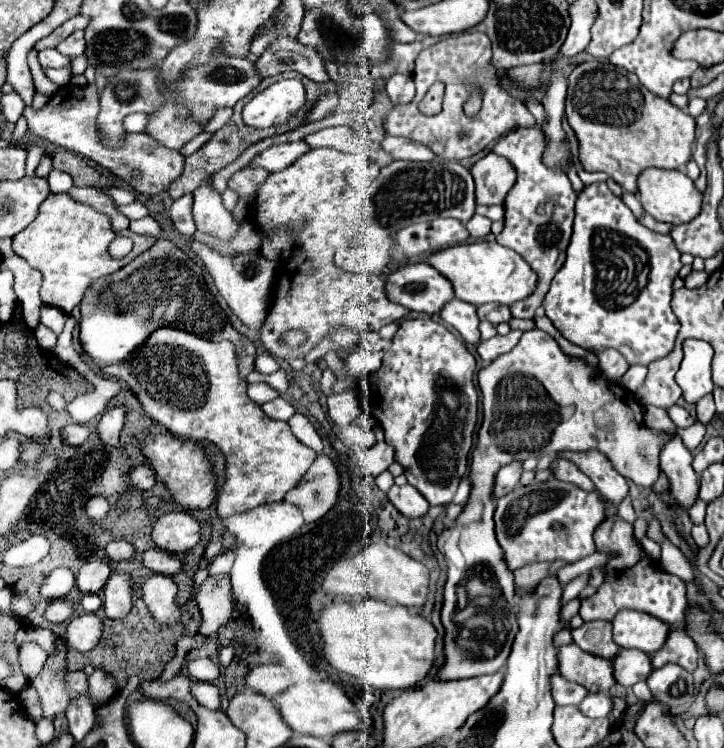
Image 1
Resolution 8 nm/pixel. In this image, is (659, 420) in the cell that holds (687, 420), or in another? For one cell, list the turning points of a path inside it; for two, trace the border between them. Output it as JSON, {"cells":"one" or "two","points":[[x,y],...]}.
{"cells":"two","points":[[667,409],[668,416],[672,419],[672,422],[674,422],[674,424],[676,424],[677,427]]}

